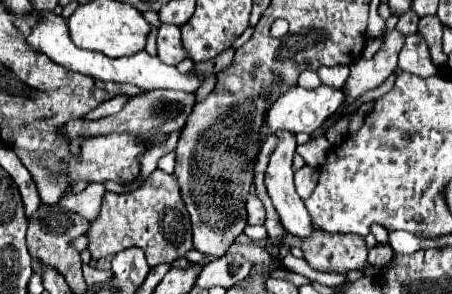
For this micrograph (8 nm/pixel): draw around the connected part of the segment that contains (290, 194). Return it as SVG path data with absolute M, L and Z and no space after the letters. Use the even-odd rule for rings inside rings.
M282 131L280 141L276 145L276 151L270 155L270 163L268 163L268 169L266 169L266 175L264 175L264 183L266 183L268 195L270 195L272 203L274 203L274 209L280 215L280 223L284 225L284 229L290 235L296 235L296 237L308 237L312 233L312 219L308 215L308 209L306 209L304 201L300 199L300 195L296 193L296 187L294 187L294 171L292 171L292 155L294 155L294 151L296 151L294 133Z

